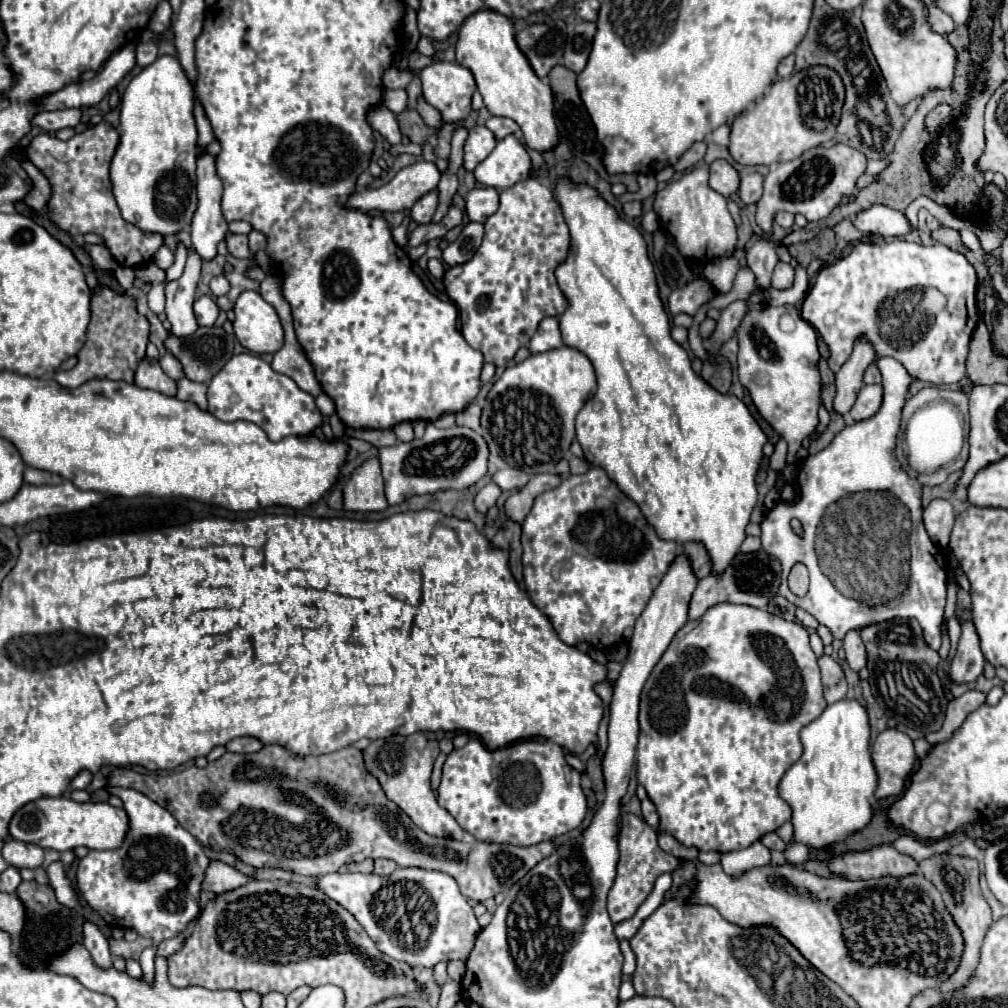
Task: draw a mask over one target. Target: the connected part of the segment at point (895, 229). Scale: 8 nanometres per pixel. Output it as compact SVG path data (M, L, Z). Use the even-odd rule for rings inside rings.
M871 206L855 216L853 224L867 234L881 234L889 238L899 238L909 234L913 228L903 212L887 206Z

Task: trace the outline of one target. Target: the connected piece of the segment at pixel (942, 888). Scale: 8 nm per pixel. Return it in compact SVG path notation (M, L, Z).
M933 854L931 858L921 860L919 866L921 866L923 876L941 892L943 902L945 902L949 914L953 916L953 920L963 936L963 944L965 944L957 970L941 984L941 992L949 992L949 990L955 990L955 988L961 988L963 984L967 984L971 972L975 970L975 964L979 962L979 944L983 942L983 932L987 932L987 928L993 922L991 908L985 902L981 888L979 888L979 864L975 858L953 856L953 854Z

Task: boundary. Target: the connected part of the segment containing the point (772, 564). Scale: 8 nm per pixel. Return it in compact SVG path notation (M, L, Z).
M763 550L749 552L749 554L739 552L723 574L709 574L703 580L699 580L697 590L691 598L689 620L697 620L707 608L721 604L721 602L767 608L769 600L779 592L779 586L781 586L781 562L775 556L771 556Z

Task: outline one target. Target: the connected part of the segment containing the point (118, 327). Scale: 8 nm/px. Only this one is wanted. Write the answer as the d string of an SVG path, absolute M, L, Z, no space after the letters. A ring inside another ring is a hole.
M97 288L91 298L91 322L87 328L87 342L77 354L79 362L69 372L55 372L53 378L65 388L77 388L95 378L125 380L127 384L133 384L135 368L145 358L147 340L149 324L137 312L133 298L127 294L117 294L109 288Z

